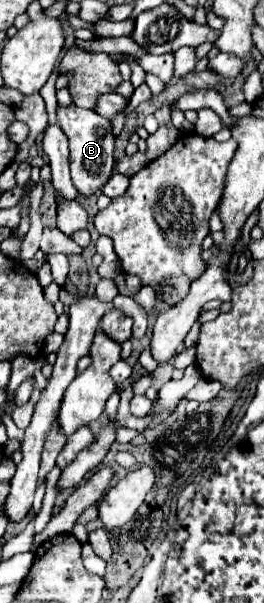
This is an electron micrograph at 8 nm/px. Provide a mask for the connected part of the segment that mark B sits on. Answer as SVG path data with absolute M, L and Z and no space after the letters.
M71 103L69 107L63 105L57 107L57 125L69 137L69 149L71 149L69 163L71 163L73 185L79 189L79 193L91 195L101 185L105 185L105 181L111 177L111 169L115 163L113 159L115 135L113 135L111 121L107 117L101 117L93 109L81 109Z

